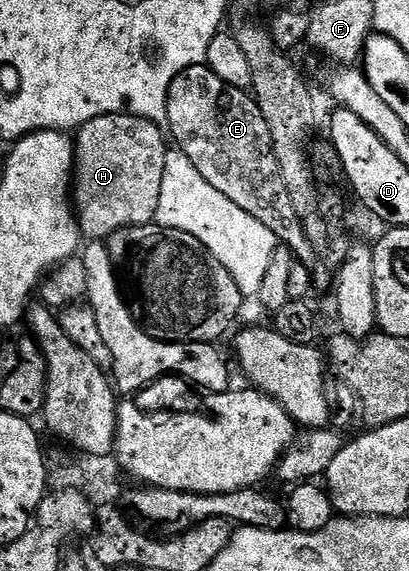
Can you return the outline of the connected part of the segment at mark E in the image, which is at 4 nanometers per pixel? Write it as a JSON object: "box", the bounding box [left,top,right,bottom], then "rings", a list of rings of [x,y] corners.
{"box":[166,63,335,293],"rings":[[[201,63],[185,69],[172,81],[168,90],[167,116],[166,125],[172,141],[174,138],[178,150],[191,160],[207,184],[270,228],[278,243],[290,248],[294,259],[311,272],[316,293],[330,291],[335,284],[334,273],[307,239],[284,183],[271,128],[263,112],[259,111],[256,99],[248,91],[220,80],[209,66]]]}

